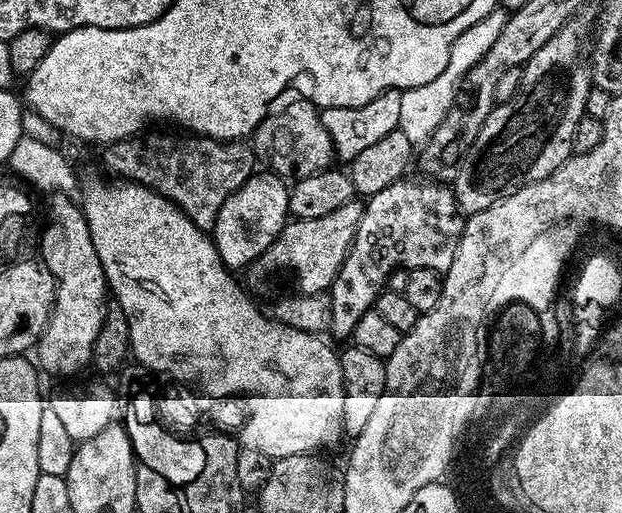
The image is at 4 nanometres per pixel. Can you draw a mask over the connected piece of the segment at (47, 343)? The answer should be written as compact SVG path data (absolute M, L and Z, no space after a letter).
M65 193L54 194L52 199L53 219L61 230L61 239L65 244L51 262L53 278L57 280L57 296L53 302L53 312L35 344L36 362L42 372L73 375L85 366L88 368L93 358L95 337L99 337L107 306L107 284L105 270L99 261L99 253L95 253L89 226L80 206L74 200L72 203L69 200L72 198Z

